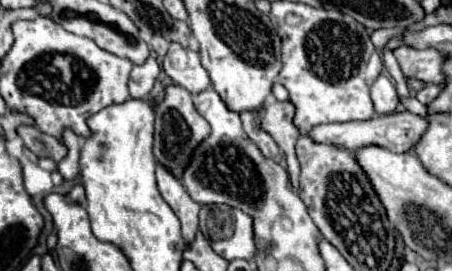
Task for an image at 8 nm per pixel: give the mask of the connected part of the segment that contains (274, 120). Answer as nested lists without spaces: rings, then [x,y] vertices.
[[[267,102],[261,114],[261,128],[279,144],[287,154],[287,168],[293,188],[299,188],[299,162],[295,156],[295,142],[301,136],[293,126],[293,104],[291,102]]]

